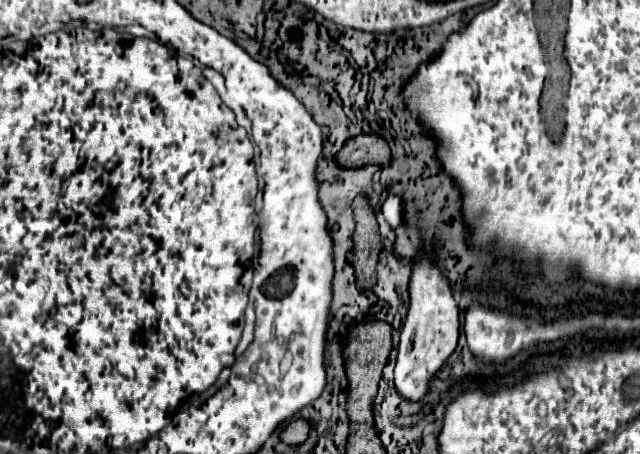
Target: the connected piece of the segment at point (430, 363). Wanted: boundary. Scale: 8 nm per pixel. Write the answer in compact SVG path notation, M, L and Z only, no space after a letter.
M426 251L412 267L410 311L400 335L398 363L394 369L394 385L404 401L418 403L428 393L432 377L442 369L458 345L458 327L458 305L452 297L452 289L440 269L432 265L432 255Z

